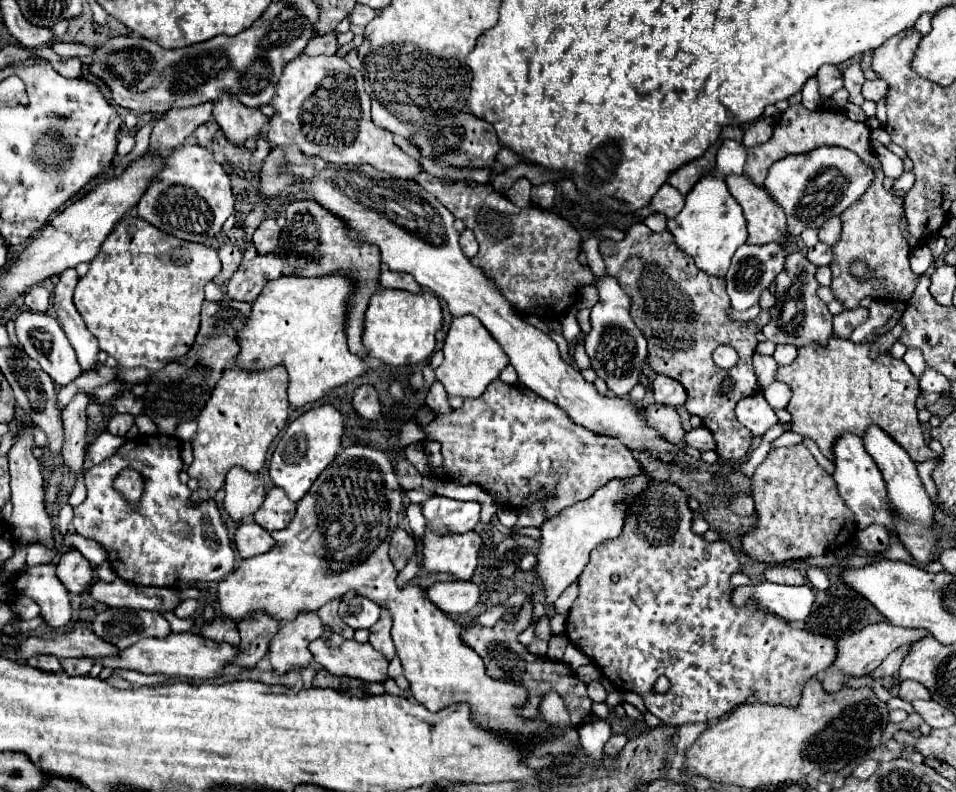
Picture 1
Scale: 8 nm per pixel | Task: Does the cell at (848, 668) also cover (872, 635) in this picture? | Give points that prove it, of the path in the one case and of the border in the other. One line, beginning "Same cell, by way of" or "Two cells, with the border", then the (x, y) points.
Same cell, by way of (865, 638)

